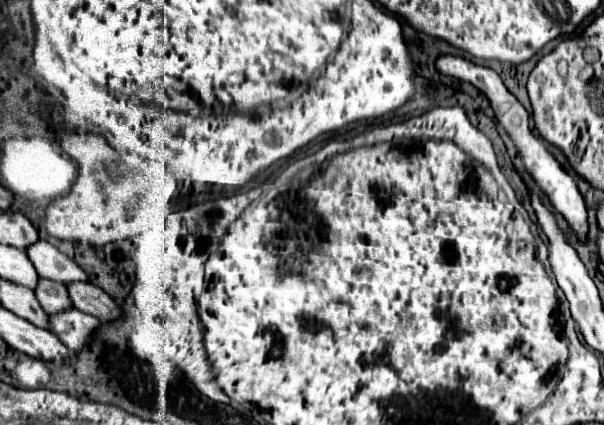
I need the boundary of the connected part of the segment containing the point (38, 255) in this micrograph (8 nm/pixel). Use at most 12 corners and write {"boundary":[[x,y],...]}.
{"boundary":[[46,240],[26,250],[38,276],[88,280],[82,268]]}

